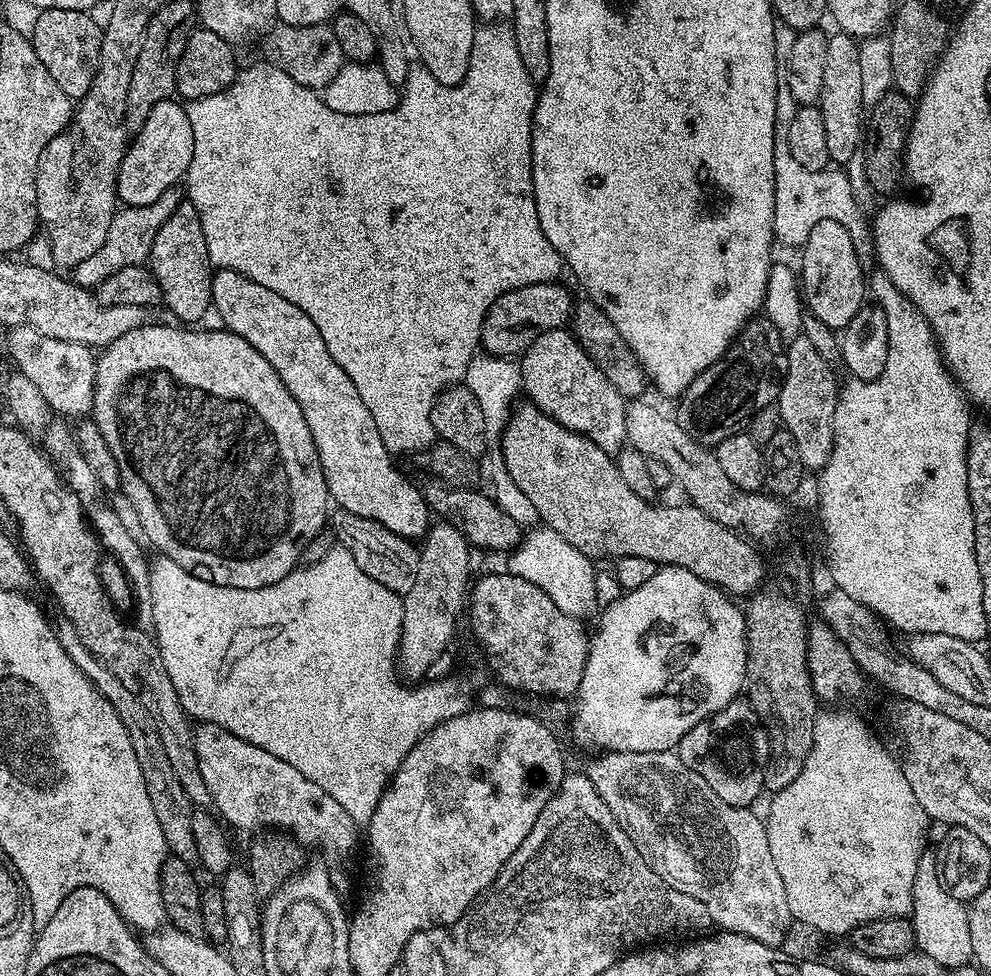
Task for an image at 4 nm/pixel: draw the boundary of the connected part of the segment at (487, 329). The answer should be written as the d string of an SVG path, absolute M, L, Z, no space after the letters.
M560 282L531 284L510 290L499 296L490 306L480 331L480 342L485 353L502 357L519 357L546 330L563 328L571 321L574 296Z

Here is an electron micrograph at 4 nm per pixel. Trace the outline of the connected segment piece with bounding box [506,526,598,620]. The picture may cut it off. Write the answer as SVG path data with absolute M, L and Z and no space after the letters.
M538 526L527 531L508 559L510 560L506 564L507 571L512 572L516 577L533 582L544 593L548 593L554 604L570 617L584 620L593 611L593 614L597 611L598 590L593 561L581 554L574 546L570 546L552 528Z

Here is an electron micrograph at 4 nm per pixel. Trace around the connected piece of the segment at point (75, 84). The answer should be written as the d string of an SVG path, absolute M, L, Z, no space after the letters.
M45 8L32 24L30 39L42 66L50 70L50 78L58 82L62 94L79 102L90 90L94 74L98 70L98 58L102 46L102 28L92 14L78 10L54 10Z

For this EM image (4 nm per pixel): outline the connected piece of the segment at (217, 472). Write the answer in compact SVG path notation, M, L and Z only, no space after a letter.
M146 322L143 327L130 330L130 334L122 334L122 338L118 338L99 353L96 362L96 381L94 382L91 419L95 420L98 430L102 430L102 438L106 438L106 446L110 446L110 450L114 453L114 462L118 466L118 474L120 475L120 492L132 503L132 508L136 511L137 518L140 519L141 529L139 528L139 531L142 536L142 531L144 531L145 537L143 536L143 539L145 541L148 539L157 548L155 551L159 555L170 557L174 562L178 562L178 566L182 566L182 570L194 574L194 578L202 578L202 582L210 582L214 586L230 586L238 590L258 590L262 586L274 586L274 582L282 582L282 578L286 578L286 574L290 574L298 567L302 550L306 549L307 543L316 534L326 528L330 520L330 497L326 486L326 478L322 474L322 462L318 458L318 450L314 446L310 426L306 426L306 414L302 414L302 406L298 406L294 394L290 394L290 390L286 390L282 378L278 378L274 366L270 366L270 362L266 362L266 358L262 358L262 354L258 354L258 350L254 350L254 346L250 346L250 342L246 342L246 338L238 338L238 334L227 330L195 332L196 328L192 326L177 327L171 328L168 324Z

